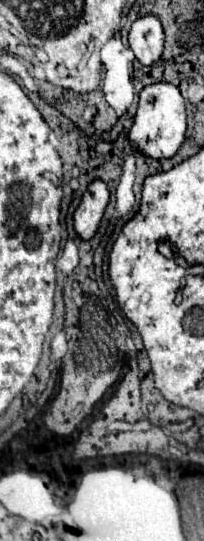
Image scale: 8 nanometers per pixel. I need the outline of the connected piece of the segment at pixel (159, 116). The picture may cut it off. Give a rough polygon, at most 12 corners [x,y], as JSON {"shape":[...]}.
{"shape":[[171,83],[143,87],[135,149],[169,159],[185,141],[185,101]]}

